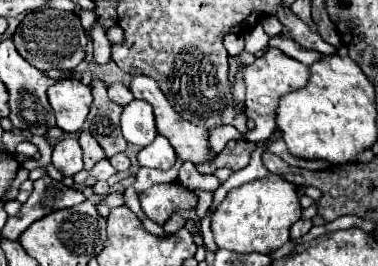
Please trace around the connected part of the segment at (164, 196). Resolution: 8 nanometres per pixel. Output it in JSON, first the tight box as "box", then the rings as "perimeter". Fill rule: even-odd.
{"box":[140,184,198,224],"perimeter":[[[158,184],[140,194],[144,214],[158,224],[164,224],[166,218],[178,208],[194,208],[196,202],[198,198],[192,192],[184,192],[178,184]]]}

